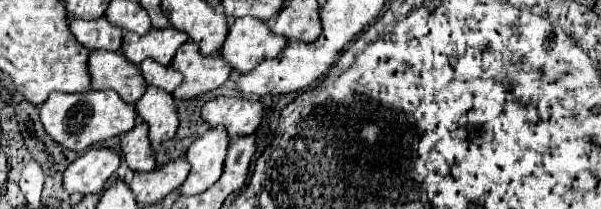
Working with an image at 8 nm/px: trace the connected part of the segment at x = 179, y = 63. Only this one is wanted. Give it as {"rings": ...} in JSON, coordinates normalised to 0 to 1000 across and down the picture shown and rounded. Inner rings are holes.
{"rings":[[[306,206],[290,282],[286,282],[286,330],[306,359],[306,388],[290,426],[286,464],[296,474],[319,474],[326,455],[346,445],[353,426],[363,426],[383,359],[386,321],[366,273],[366,263],[349,263],[336,273],[329,254],[329,225],[323,206]]]}

